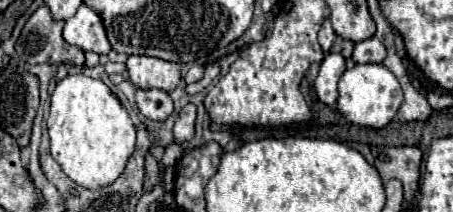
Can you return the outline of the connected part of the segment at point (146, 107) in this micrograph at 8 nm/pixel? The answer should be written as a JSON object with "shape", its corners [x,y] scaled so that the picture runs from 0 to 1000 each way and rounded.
{"shape":[[[298,420],[298,486],[307,524],[338,571],[360,571],[382,533],[382,476],[351,420]]]}

